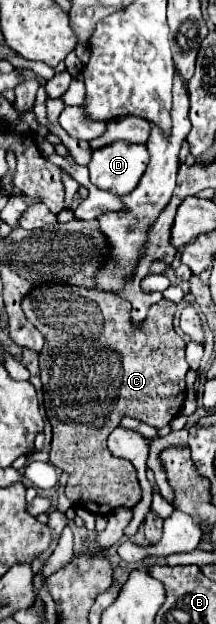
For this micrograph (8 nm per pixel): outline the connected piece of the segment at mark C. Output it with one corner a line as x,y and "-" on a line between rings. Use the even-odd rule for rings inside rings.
69,284
39,286
23,300
21,306
29,322
33,322
47,340
39,352
39,366
43,382
43,404
53,426
49,462
69,474
65,496
75,506
87,508
89,512
101,516
107,516
119,506
133,508
141,500
141,486
135,468
129,460
117,458
109,452
107,436
119,426
123,416
131,416
145,424
163,428
181,412
185,400
185,374
189,372
189,364
185,360
185,342
173,330
175,302
161,300
153,304
143,326
133,326
129,318
129,302
117,298
115,294

